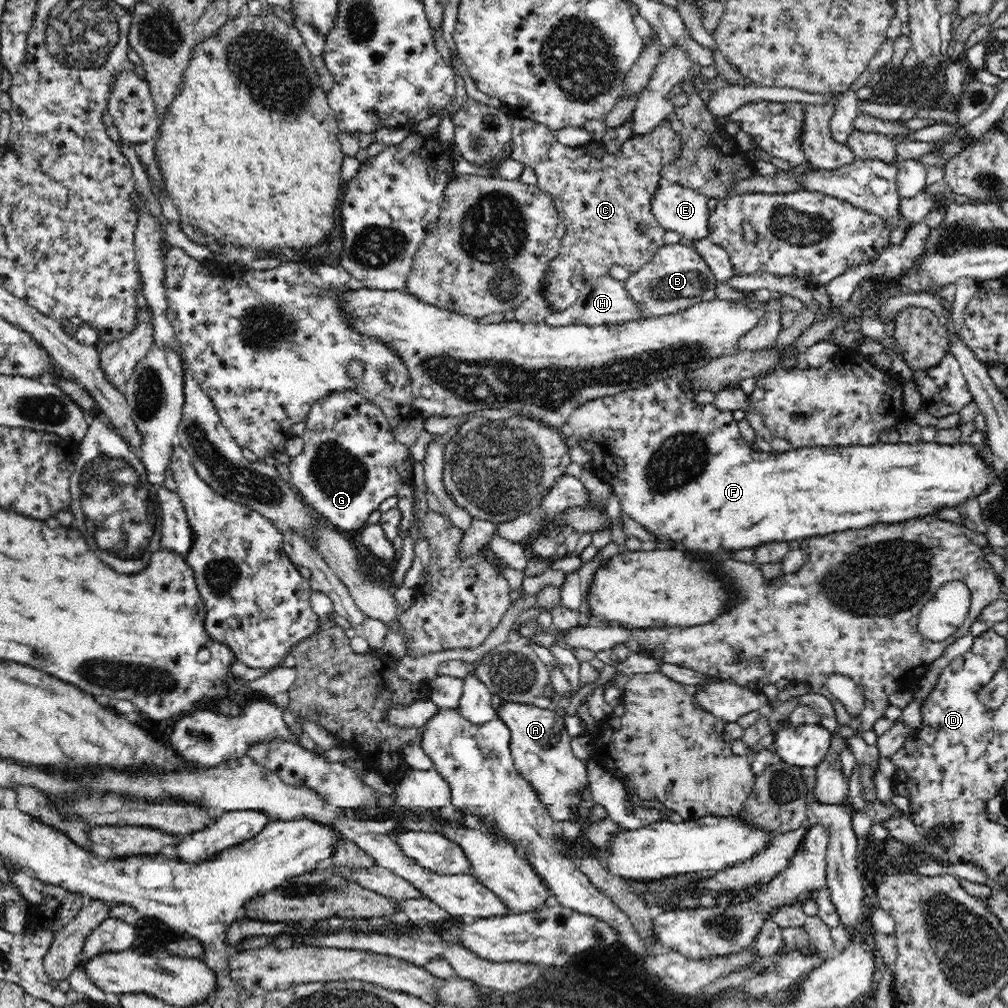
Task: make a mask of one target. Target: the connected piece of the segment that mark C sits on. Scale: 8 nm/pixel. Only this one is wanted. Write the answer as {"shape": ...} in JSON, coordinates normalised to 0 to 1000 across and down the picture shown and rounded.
{"shape":[[[514,116],[507,117],[507,121],[507,157],[518,162],[520,167],[528,168],[532,172],[533,187],[538,188],[539,191],[547,191],[558,201],[556,214],[562,229],[557,236],[554,254],[545,260],[536,289],[548,308],[558,309],[567,304],[574,289],[593,275],[603,273],[607,264],[619,265],[627,273],[646,261],[650,252],[660,243],[659,232],[662,229],[653,222],[646,206],[655,183],[659,182],[655,170],[659,165],[667,163],[677,151],[676,135],[667,128],[666,119],[659,118],[643,134],[628,136],[619,141],[615,152],[605,154],[600,150],[597,157],[589,157],[592,144],[589,140],[574,147],[564,147],[554,142],[550,131],[540,123]]]}

